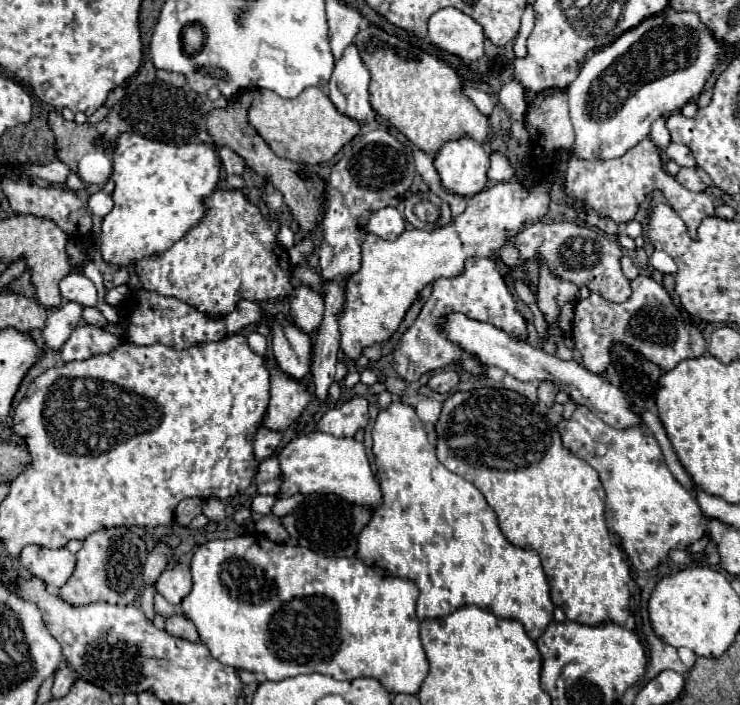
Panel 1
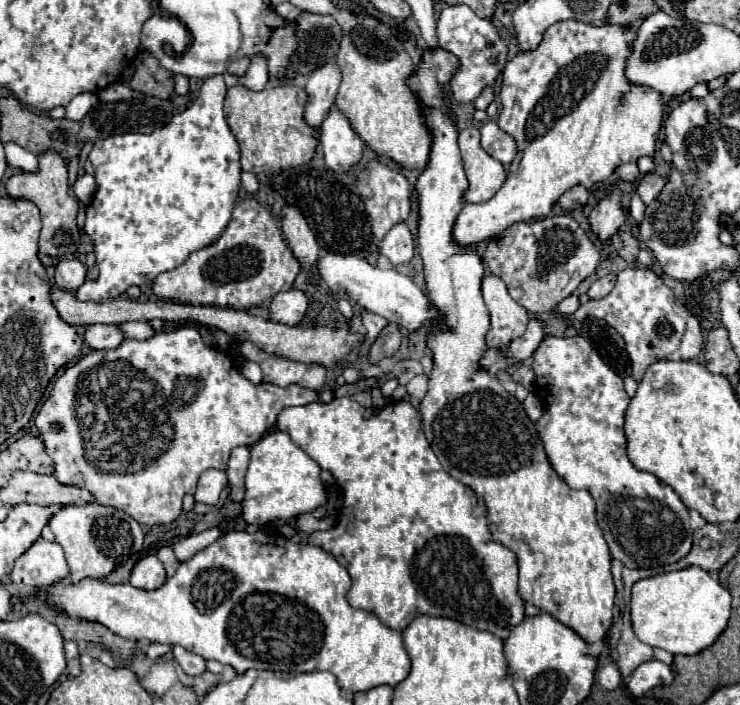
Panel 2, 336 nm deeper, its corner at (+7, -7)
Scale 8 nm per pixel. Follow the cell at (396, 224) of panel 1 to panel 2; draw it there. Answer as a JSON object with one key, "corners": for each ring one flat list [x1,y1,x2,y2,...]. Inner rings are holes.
{"corners":[[396,224,382,240,380,244,380,254,386,256,392,266,398,264,408,264,414,256,414,238,408,230,406,224]]}

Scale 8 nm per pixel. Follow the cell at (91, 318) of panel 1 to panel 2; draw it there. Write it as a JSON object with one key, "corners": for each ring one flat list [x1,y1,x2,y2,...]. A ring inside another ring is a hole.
{"corners":[[138,320,138,322,124,322,120,324,122,332,126,334,126,338,136,338,136,340,146,340,154,336,154,328,150,326,150,322,146,320]]}

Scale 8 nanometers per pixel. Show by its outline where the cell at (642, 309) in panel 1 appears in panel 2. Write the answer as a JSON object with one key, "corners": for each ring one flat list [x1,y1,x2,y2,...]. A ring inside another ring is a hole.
{"corners":[[628,268,620,272,614,290,606,298,590,300,572,316,562,318,584,320,588,316,604,318,624,338,636,382,642,380,646,368,656,360,694,360,700,354,700,322,676,302,672,290,650,268]]}

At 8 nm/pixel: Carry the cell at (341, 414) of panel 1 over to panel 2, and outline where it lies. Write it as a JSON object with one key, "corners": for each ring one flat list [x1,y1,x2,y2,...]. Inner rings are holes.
{"corners":[[346,396,344,398,336,398,336,400,328,402,328,404,314,402,314,404,306,404,306,406,288,406,278,416,278,428,282,432,286,432,292,438,292,442,296,442,322,470,328,470,336,478,338,486,344,490,344,514,336,522,336,526,330,528,330,530,324,530,324,532,310,534,308,542,324,548,326,552,330,552,350,572,350,576,352,576,352,588,348,592,350,606,374,612,392,630,404,630,416,616,428,614,428,616,446,616,446,618,458,620,458,622,462,622,466,626,492,632,492,634,496,634,502,640,508,638,512,628,516,624,520,624,522,618,524,618,524,602,518,596,518,564,516,564,516,556,514,556,512,550,508,550,506,546,496,544,492,540,488,524,486,524,486,510,480,506,478,496,474,494,472,488,468,488,462,482,454,480,442,468,442,464,436,458,436,454,430,450,430,444,428,444,428,440,424,436,424,430,422,430,422,422,418,418,418,412,414,410,414,406,408,400,392,402,392,404,384,406,382,410,378,410,370,418,362,420,362,416,364,416,364,408,358,402,354,402,354,400,346,398]]}

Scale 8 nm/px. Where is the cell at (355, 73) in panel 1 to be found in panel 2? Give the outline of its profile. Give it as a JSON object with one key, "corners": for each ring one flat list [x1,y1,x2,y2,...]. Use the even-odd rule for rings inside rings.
{"corners":[[336,106,320,126,320,148,326,166,334,172,348,172,362,158,364,142]]}

